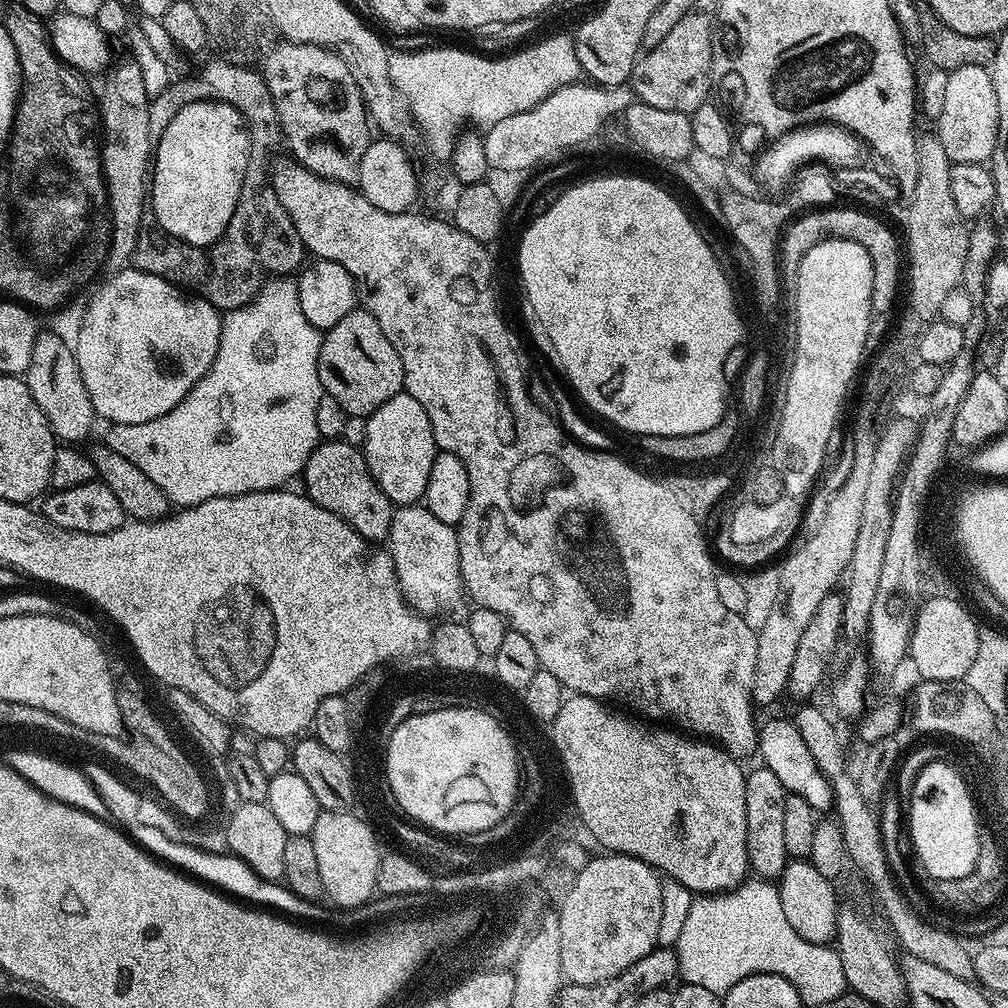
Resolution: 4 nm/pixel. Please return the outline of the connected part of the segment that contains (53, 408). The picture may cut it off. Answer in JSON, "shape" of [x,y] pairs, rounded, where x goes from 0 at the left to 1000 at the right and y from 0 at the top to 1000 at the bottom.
{"shape":[[[41,328],[34,339],[34,351],[30,351],[26,376],[30,391],[34,399],[38,399],[57,438],[67,442],[82,441],[88,436],[86,433],[90,431],[91,424],[97,421],[97,414],[85,387],[85,379],[81,379],[72,342],[68,338],[66,341],[56,329]]]}

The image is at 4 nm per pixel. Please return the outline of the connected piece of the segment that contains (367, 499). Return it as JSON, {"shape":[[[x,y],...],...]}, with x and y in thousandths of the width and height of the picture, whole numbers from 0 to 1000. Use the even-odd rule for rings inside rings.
{"shape":[[[340,436],[318,438],[305,456],[301,476],[308,496],[340,514],[362,536],[379,538],[384,535],[391,501],[367,470],[361,449],[354,441]]]}

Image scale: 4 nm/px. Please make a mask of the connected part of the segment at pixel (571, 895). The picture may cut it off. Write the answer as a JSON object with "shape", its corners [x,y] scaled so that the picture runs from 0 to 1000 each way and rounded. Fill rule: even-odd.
{"shape":[[[595,847],[592,851],[584,852],[583,858],[573,867],[572,873],[563,886],[558,890],[557,901],[554,901],[556,911],[556,935],[558,940],[558,962],[560,963],[560,972],[569,976],[589,976],[597,975],[598,972],[609,970],[613,966],[617,966],[617,962],[621,962],[629,954],[633,954],[641,946],[645,946],[647,941],[652,939],[655,929],[655,916],[659,913],[659,881],[655,878],[657,869],[652,862],[646,861],[641,855],[637,855],[628,849],[616,849],[614,847]]]}

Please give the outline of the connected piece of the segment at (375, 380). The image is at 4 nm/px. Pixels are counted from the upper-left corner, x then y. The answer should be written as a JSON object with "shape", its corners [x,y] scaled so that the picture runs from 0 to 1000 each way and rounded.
{"shape":[[[360,305],[349,307],[335,323],[324,326],[317,338],[317,350],[315,351],[315,375],[318,386],[324,392],[335,395],[339,407],[343,407],[346,413],[368,413],[375,403],[387,399],[387,395],[398,392],[401,389],[401,364],[399,355],[395,355],[395,347],[391,347],[391,339],[379,331],[379,323],[375,323],[375,315],[371,312],[362,310]]]}

